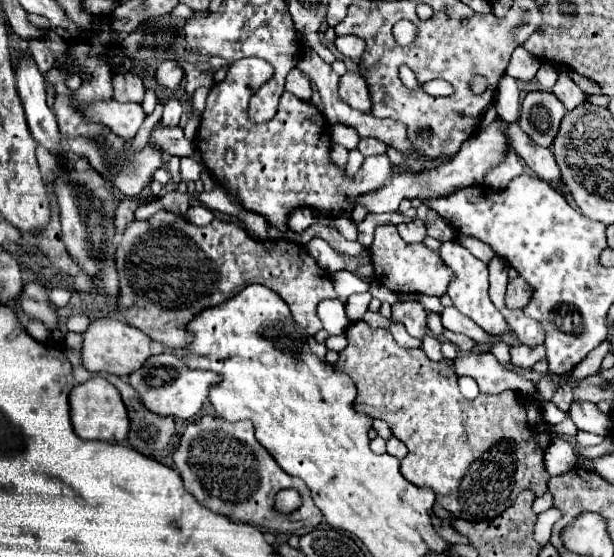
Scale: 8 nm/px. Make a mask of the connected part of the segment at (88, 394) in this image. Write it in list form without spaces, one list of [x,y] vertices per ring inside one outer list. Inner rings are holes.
[[[92,377],[70,391],[70,415],[74,431],[82,439],[98,439],[108,443],[126,441],[130,429],[130,417],[126,405],[122,403],[118,389],[112,383],[108,383],[104,377]]]

